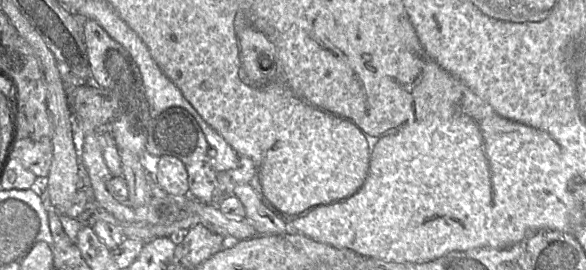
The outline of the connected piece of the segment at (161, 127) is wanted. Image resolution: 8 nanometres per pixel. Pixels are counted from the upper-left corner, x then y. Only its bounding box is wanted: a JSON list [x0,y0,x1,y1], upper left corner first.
[146,107,217,203]

